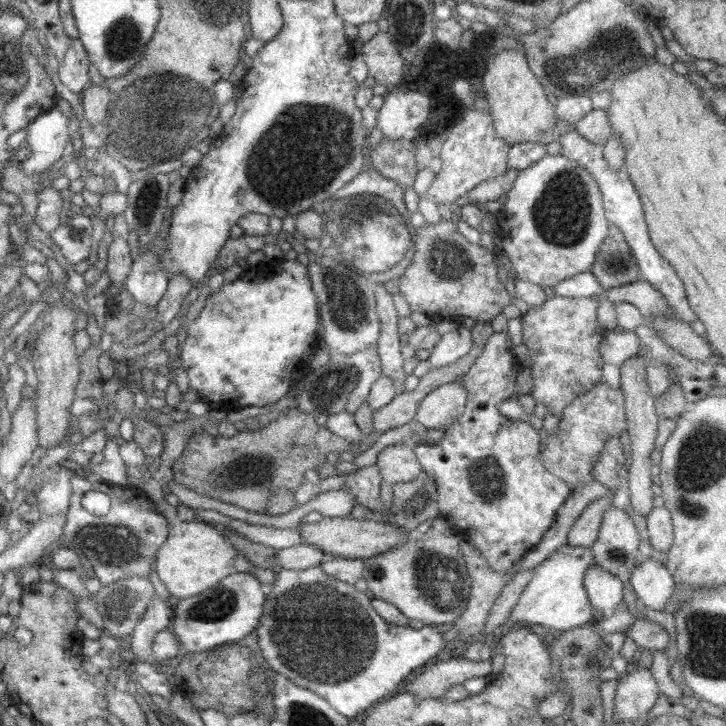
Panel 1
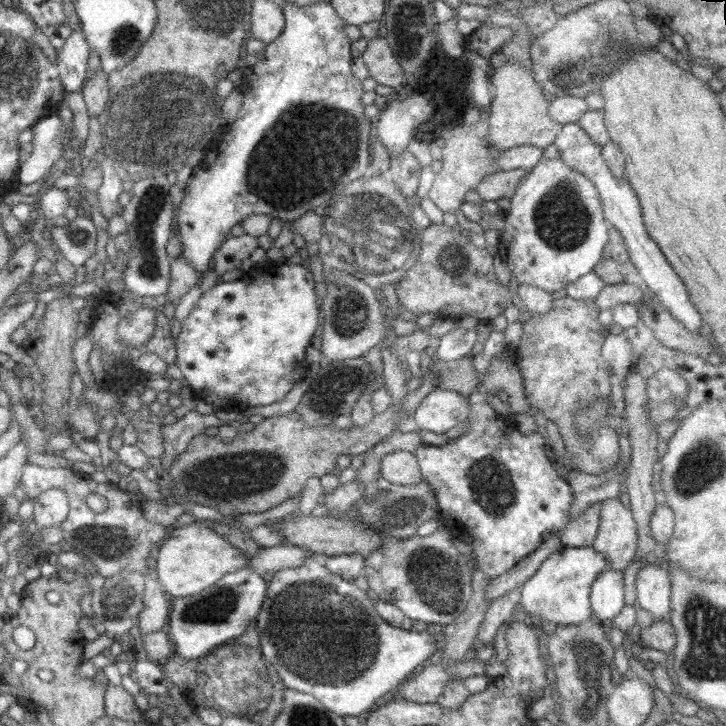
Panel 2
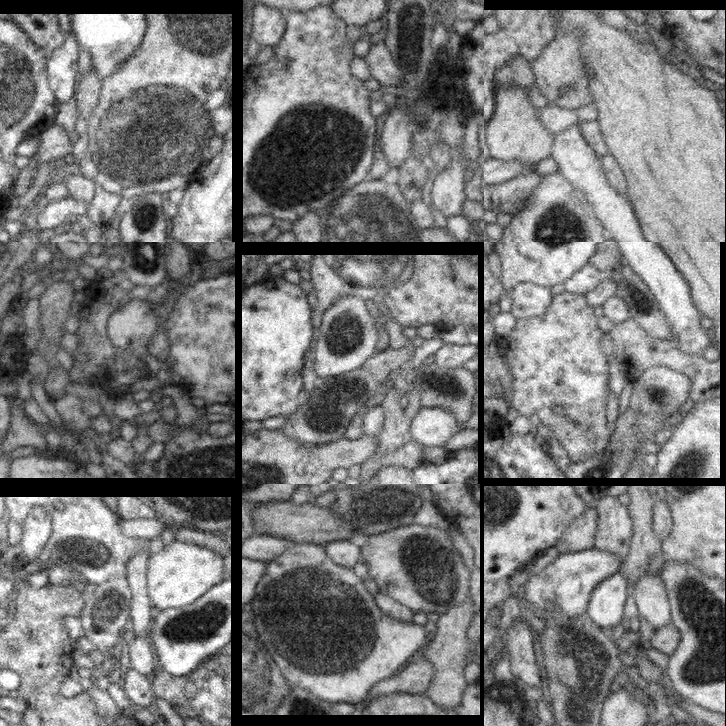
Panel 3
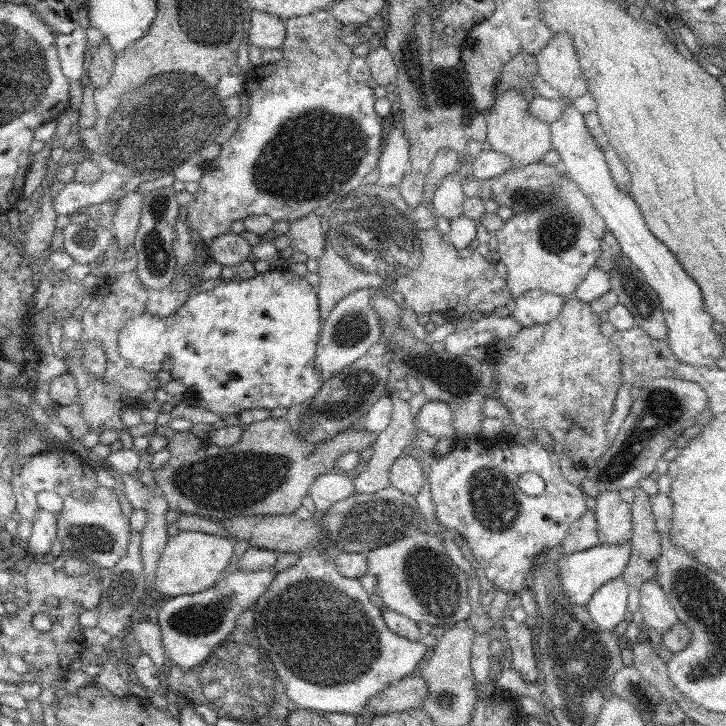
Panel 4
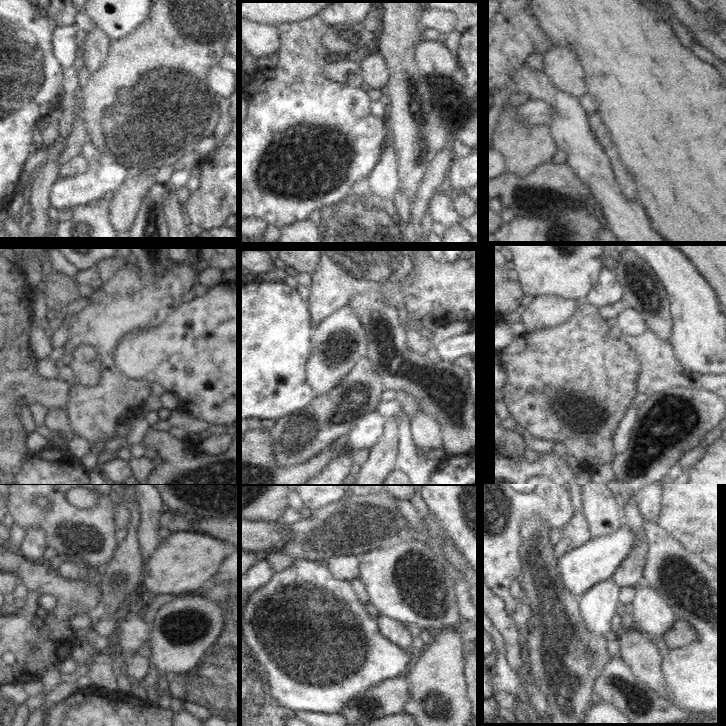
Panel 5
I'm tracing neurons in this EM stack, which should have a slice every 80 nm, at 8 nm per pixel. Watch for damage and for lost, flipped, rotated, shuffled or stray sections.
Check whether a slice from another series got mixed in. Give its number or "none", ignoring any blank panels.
none

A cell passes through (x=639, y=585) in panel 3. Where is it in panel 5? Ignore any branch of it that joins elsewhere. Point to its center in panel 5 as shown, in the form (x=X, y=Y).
(x=652, y=614)

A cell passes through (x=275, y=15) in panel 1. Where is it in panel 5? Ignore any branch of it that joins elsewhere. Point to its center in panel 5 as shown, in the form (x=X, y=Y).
(x=258, y=41)

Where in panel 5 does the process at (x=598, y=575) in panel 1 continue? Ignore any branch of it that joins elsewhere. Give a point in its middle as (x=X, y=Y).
(x=597, y=606)

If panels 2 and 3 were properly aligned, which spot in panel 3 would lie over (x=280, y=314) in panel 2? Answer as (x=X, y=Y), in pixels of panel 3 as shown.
(x=274, y=326)

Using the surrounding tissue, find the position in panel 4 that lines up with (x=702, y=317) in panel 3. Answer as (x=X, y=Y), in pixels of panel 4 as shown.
(x=709, y=324)

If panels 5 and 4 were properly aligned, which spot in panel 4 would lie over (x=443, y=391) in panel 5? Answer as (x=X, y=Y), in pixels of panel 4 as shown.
(x=453, y=382)

